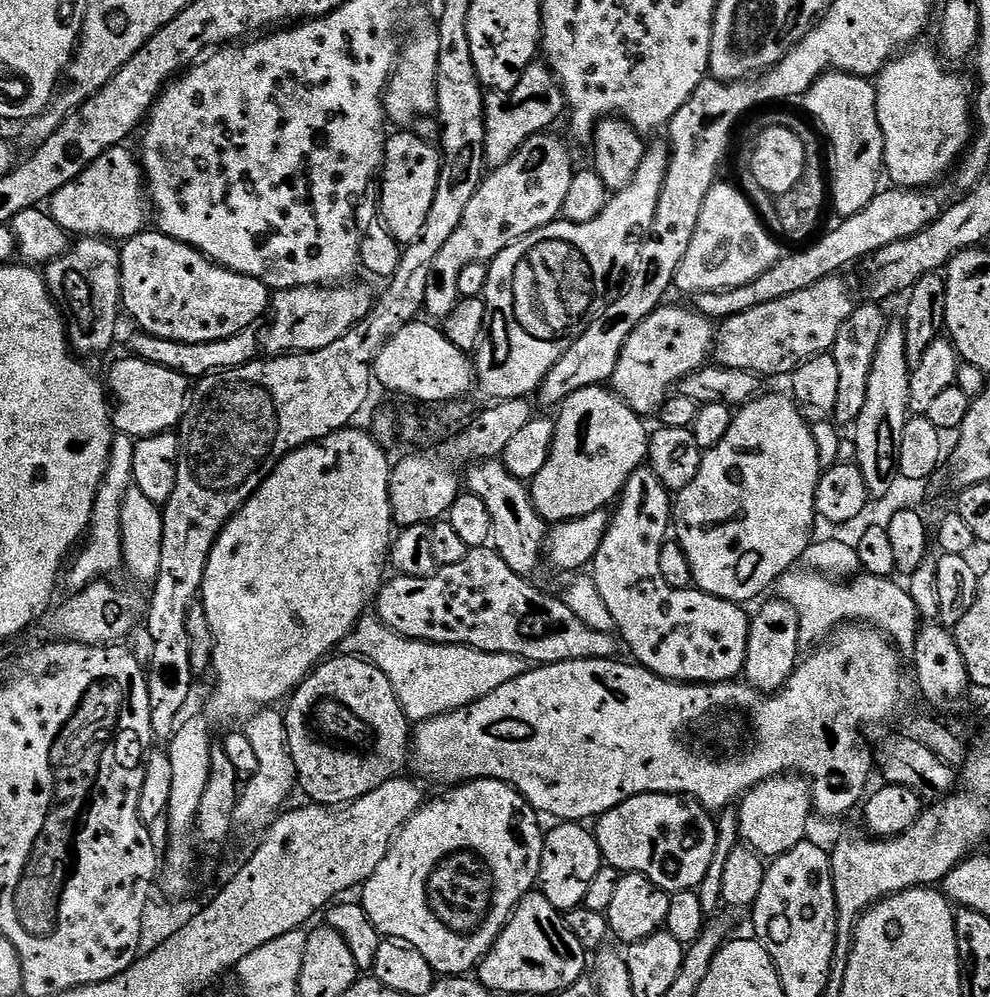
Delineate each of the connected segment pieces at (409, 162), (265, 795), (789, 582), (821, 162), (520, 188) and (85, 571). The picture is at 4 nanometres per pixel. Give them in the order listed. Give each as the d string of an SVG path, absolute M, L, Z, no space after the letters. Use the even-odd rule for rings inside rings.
M396 130L387 137L384 142L384 163L382 165L382 179L380 184L380 216L384 227L390 230L390 234L401 246L413 244L420 239L422 226L426 226L426 218L430 215L430 205L434 203L434 194L438 190L440 181L440 166L442 152L435 143L428 143L416 136L412 130Z
M266 707L254 713L246 721L246 731L254 742L258 753L258 770L243 785L240 798L236 802L236 820L244 824L267 825L285 807L284 804L297 787L294 758L288 749L288 731L284 725L284 712L275 707Z
M789 570L776 584L779 599L796 610L799 620L801 645L811 646L823 643L838 627L849 623L867 624L879 628L890 637L901 651L910 652L916 644L916 635L920 629L920 617L914 600L907 589L891 577L857 575L852 586L838 583L829 577L809 570Z
M772 112L768 116L767 123L772 126L789 128L794 134L798 134L798 138L806 150L806 166L804 167L804 176L801 178L800 184L794 186L794 190L775 197L774 204L776 204L776 220L784 227L785 234L792 240L805 239L804 241L807 241L817 235L816 227L820 224L820 215L823 214L824 204L826 208L826 201L830 196L830 180L826 175L825 145L818 135L817 129L807 119L804 120L799 120L796 116L787 116L784 112Z
M541 134L530 138L500 168L493 168L485 175L478 194L466 206L458 230L438 250L438 258L433 262L430 278L426 282L426 302L424 312L433 321L443 322L462 299L458 290L458 278L462 270L474 262L491 262L511 244L517 244L539 228L545 228L560 216L562 202L570 191L574 175L572 152L560 136Z
M113 435L110 462L106 474L102 478L102 486L94 498L92 522L86 533L86 539L79 549L80 554L71 561L66 575L63 577L63 587L68 587L69 593L80 592L88 584L96 580L112 578L116 571L125 567L123 560L122 506L128 489L134 481L134 446L136 440L130 436Z

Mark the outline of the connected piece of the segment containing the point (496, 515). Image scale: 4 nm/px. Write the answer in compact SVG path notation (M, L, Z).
M499 459L486 460L469 467L466 472L467 491L473 492L482 502L486 502L486 510L490 510L492 519L491 547L514 570L514 574L525 578L535 577L540 563L546 560L546 537L549 525L538 514L532 504L529 485L523 480L514 478L510 470Z

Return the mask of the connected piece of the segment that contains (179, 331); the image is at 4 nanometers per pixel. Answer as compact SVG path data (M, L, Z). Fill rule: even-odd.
M145 230L123 241L120 248L120 295L122 297L122 308L125 313L128 312L136 319L136 324L141 333L157 336L158 338L170 338L174 342L218 342L230 338L239 332L247 332L253 327L252 323L259 318L260 315L267 313L270 308L270 290L258 278L250 278L246 274L238 274L234 270L222 267L213 260L203 256L196 248L191 248L188 244L178 242L174 238L165 236L159 230Z

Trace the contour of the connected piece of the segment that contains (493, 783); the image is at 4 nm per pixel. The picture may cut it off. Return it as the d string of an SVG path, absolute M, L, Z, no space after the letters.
M469 780L459 786L448 790L445 796L440 796L437 800L429 799L423 808L408 820L408 824L401 830L399 836L392 841L392 848L382 858L382 863L374 874L362 886L362 903L370 922L380 932L381 937L389 940L400 940L404 944L414 946L426 962L441 977L463 976L471 973L479 965L484 956L494 946L494 942L500 936L500 931L508 924L508 919L512 916L512 911L520 905L520 899L528 892L537 887L540 879L540 859L542 858L542 846L546 835L545 829L540 829L541 817L535 808L525 800L521 792L517 792L511 784L504 784L500 780Z

